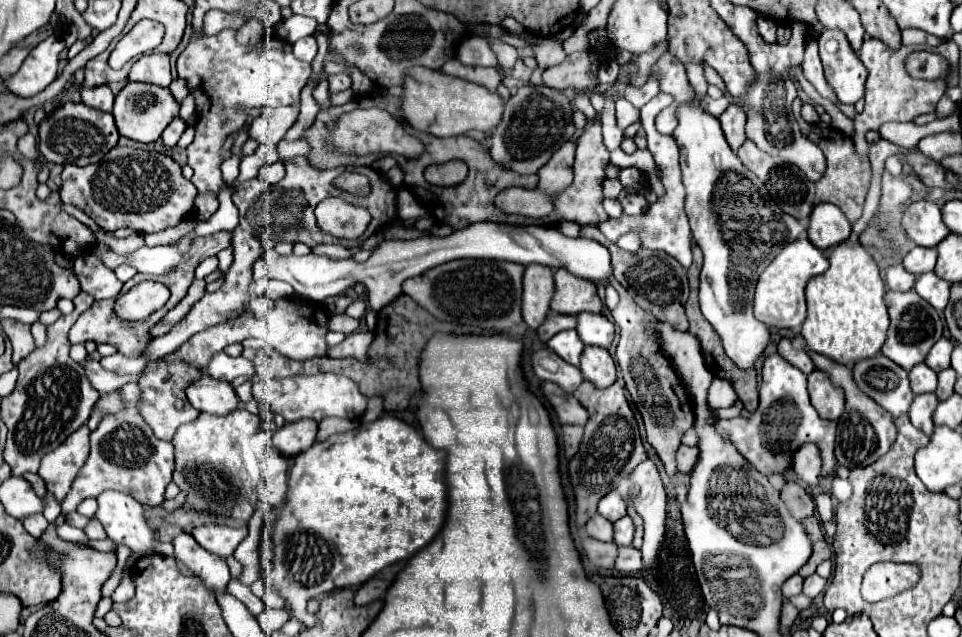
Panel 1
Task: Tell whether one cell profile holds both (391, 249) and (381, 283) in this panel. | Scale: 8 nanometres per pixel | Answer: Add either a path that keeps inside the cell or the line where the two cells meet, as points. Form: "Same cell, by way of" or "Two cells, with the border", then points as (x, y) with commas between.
Same cell, by way of (387, 266)

